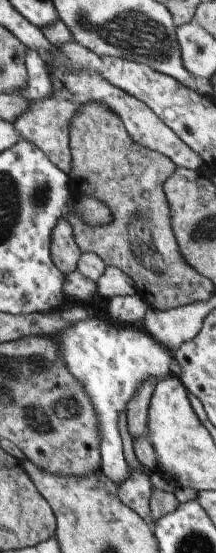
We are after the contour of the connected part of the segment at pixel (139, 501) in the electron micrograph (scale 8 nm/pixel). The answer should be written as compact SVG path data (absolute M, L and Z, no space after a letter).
M121 426L120 437L122 442L122 453L126 463L132 468L129 478L126 478L118 487L116 496L133 509L152 528L155 520L148 509L149 495L152 489L150 478L142 473L143 466L139 464L133 454L133 440L125 427Z

